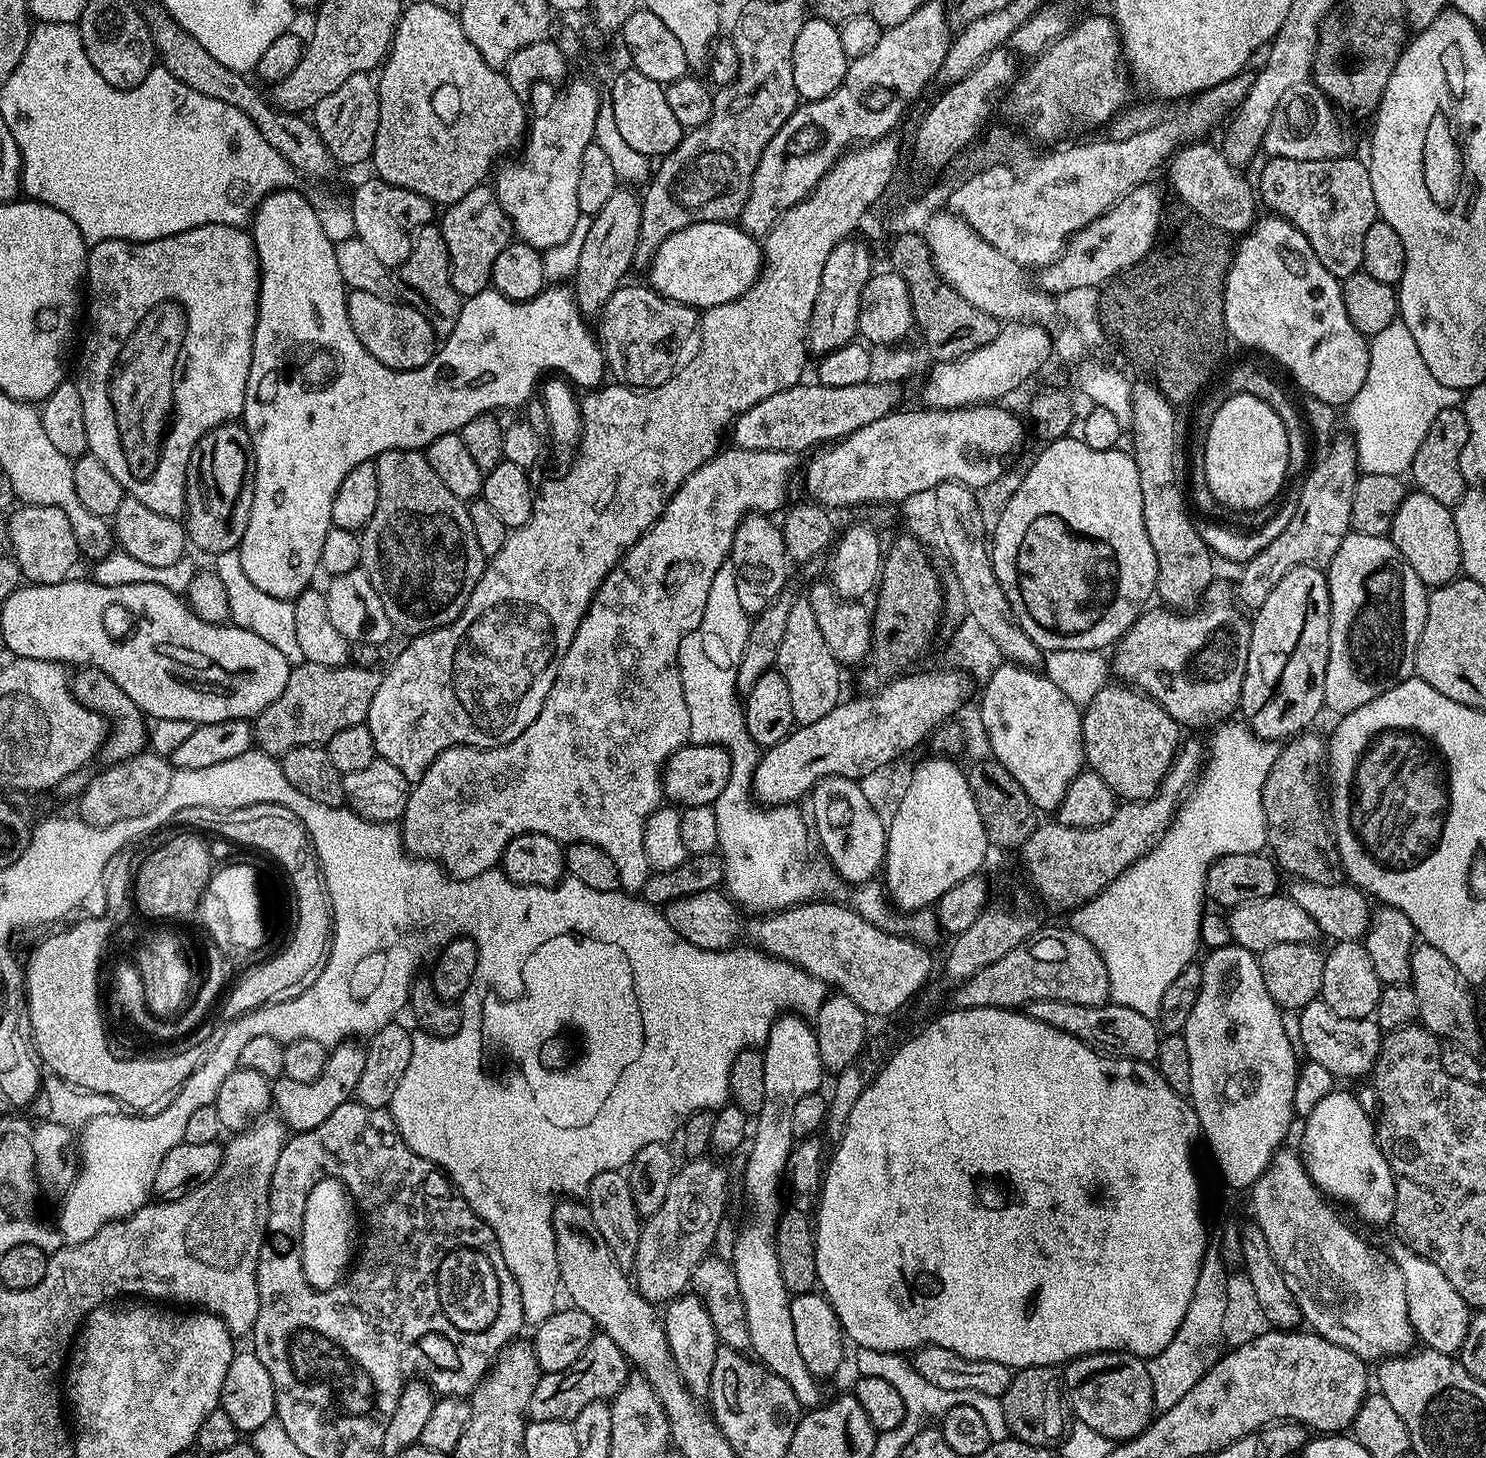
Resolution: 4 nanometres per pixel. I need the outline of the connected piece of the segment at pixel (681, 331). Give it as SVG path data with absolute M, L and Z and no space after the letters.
M621 286L610 294L606 306L598 317L598 339L600 347L604 349L604 358L607 371L610 373L617 385L629 390L643 390L646 388L657 388L662 386L673 374L676 373L678 365L681 363L680 351L684 348L684 343L688 339L693 339L698 328L697 309L691 308L688 304L680 304L677 300L668 300L665 296L660 296L653 292L651 287L628 288Z

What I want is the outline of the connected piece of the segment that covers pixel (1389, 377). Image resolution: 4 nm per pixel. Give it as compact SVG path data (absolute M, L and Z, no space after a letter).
M1395 319L1371 337L1366 382L1362 382L1362 390L1358 390L1346 408L1352 423L1350 436L1356 446L1359 471L1403 477L1411 469L1414 454L1418 454L1418 446L1422 446L1426 430L1430 430L1430 422L1434 422L1442 410L1457 407L1461 400L1461 389L1442 386L1442 382L1426 370L1414 334L1406 330L1403 320Z

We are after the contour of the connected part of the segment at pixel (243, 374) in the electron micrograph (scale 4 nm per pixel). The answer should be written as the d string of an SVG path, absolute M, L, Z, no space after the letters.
M207 224L206 226L198 226L194 230L186 230L182 234L174 234L173 236L158 238L157 240L147 240L141 244L137 244L135 240L107 240L106 242L98 242L91 245L88 250L86 296L87 299L88 296L92 299L92 305L89 308L87 305L86 308L86 316L92 319L92 329L89 330L88 337L84 340L84 361L80 364L80 373L74 376L74 383L82 394L82 414L86 418L88 452L96 456L98 462L102 462L102 466L106 466L106 470L110 470L110 474L114 474L114 478L118 478L118 482L124 487L127 495L138 498L138 502L143 502L145 506L150 506L150 510L155 510L157 514L166 514L170 518L180 520L184 516L184 507L186 506L186 470L190 466L190 454L194 450L194 446L212 428L216 428L219 424L239 421L244 414L246 382L250 378L252 339L254 338L254 330L256 329L256 311L258 310L258 298L260 297L260 264L256 261L256 248L252 244L252 237L243 227L235 228L234 226L226 226L225 224Z

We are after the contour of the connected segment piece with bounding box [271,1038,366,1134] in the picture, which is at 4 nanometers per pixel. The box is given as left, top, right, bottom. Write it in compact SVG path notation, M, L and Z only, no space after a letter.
M349 1038L335 1045L326 1066L322 1066L322 1074L318 1074L314 1082L294 1082L294 1078L286 1075L271 1081L272 1108L289 1133L314 1130L314 1126L326 1122L326 1118L330 1118L338 1106L349 1103L355 1097L358 1078L362 1078L362 1069L366 1066L366 1047L356 1040L359 1039Z

